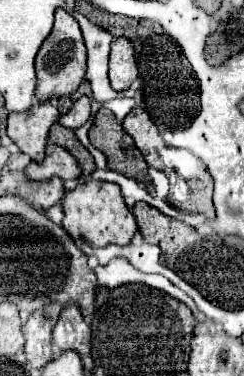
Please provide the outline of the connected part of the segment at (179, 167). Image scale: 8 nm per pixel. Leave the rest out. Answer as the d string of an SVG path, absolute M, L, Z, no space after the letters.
M141 107L131 109L131 113L123 119L123 129L135 139L135 145L139 147L139 151L143 153L145 161L149 167L155 167L159 171L163 171L171 183L169 187L169 203L185 213L203 213L207 219L215 217L215 209L213 209L213 179L205 167L205 163L201 159L197 159L193 153L189 151L179 151L179 149L167 149L163 137L159 137L159 129L157 125L151 121L149 113Z

